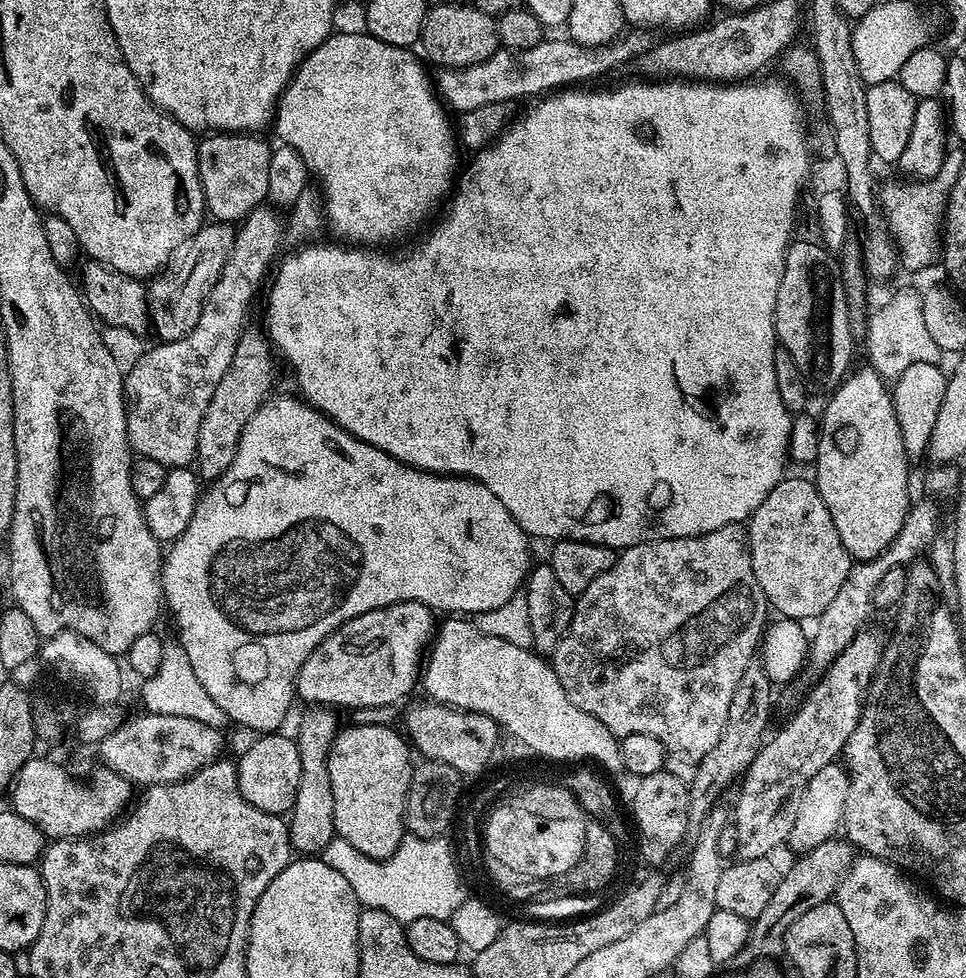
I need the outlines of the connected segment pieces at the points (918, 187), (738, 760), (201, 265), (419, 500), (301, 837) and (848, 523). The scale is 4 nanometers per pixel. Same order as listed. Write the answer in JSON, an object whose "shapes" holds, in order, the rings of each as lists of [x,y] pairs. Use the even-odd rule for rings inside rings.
{"shapes":[[[[906,182],[899,188],[896,184],[883,185],[882,188],[882,214],[884,210],[883,223],[886,225],[887,231],[891,233],[895,240],[896,247],[899,249],[899,259],[905,268],[924,268],[931,262],[932,258],[937,257],[934,250],[934,244],[938,242],[938,231],[942,220],[942,213],[946,207],[946,197],[948,195],[949,185],[938,184],[939,182]]],[[[753,658],[742,670],[742,679],[734,690],[734,698],[730,698],[730,710],[726,714],[726,726],[722,726],[722,734],[710,754],[706,754],[696,764],[694,778],[688,784],[689,818],[692,826],[703,825],[710,810],[721,803],[720,795],[728,787],[741,779],[742,773],[752,762],[761,745],[766,740],[764,731],[768,728],[768,719],[772,716],[772,691],[774,685],[766,674],[763,663]]],[[[208,222],[201,226],[172,255],[171,260],[151,281],[147,289],[148,303],[150,305],[150,328],[157,332],[161,341],[178,340],[188,335],[188,332],[198,322],[198,314],[202,314],[206,298],[210,290],[214,290],[214,282],[222,274],[228,261],[228,252],[232,249],[231,239],[220,240],[221,225]]],[[[299,395],[293,396],[276,396],[265,400],[264,405],[254,414],[254,418],[250,418],[250,422],[246,424],[246,430],[242,430],[242,438],[236,447],[234,462],[229,466],[223,474],[216,480],[211,481],[207,485],[206,491],[201,495],[199,502],[194,510],[194,518],[190,518],[190,526],[186,526],[186,530],[177,540],[171,541],[169,550],[162,560],[160,570],[160,584],[164,588],[163,603],[172,611],[172,616],[176,619],[176,628],[180,631],[178,643],[186,650],[186,658],[190,658],[190,666],[194,666],[194,674],[198,678],[198,682],[202,682],[202,686],[206,690],[206,694],[210,694],[210,698],[214,698],[214,702],[218,702],[218,706],[224,711],[225,717],[229,721],[232,720],[236,724],[241,724],[244,728],[249,728],[252,734],[267,734],[283,729],[284,719],[288,716],[288,711],[292,708],[292,700],[297,699],[296,679],[298,678],[298,670],[302,670],[302,662],[306,662],[306,658],[310,658],[310,654],[314,649],[322,643],[334,630],[338,630],[346,622],[350,622],[350,618],[358,618],[358,614],[366,614],[375,608],[382,606],[390,606],[398,602],[422,602],[426,607],[435,610],[437,613],[443,614],[479,614],[486,610],[498,610],[498,606],[510,602],[510,598],[514,598],[525,587],[530,571],[530,563],[528,564],[528,543],[530,537],[527,532],[522,530],[522,526],[518,526],[518,522],[514,522],[514,518],[510,514],[510,510],[506,510],[506,506],[502,506],[502,502],[498,502],[498,498],[494,498],[494,494],[490,494],[490,490],[486,490],[486,486],[482,486],[477,480],[466,476],[440,476],[437,472],[423,472],[417,468],[411,468],[409,464],[398,462],[390,454],[386,454],[382,450],[378,450],[378,446],[370,446],[366,442],[362,442],[358,438],[354,438],[346,430],[342,430],[342,426],[338,426],[328,416],[321,416],[316,409],[311,408],[308,401]]],[[[312,706],[300,720],[300,733],[294,739],[298,758],[302,758],[302,778],[298,782],[298,798],[290,813],[292,846],[300,854],[320,854],[336,835],[334,826],[334,794],[330,790],[328,755],[338,731],[337,713],[331,708]]],[[[871,366],[858,368],[849,371],[848,375],[841,380],[840,385],[827,397],[827,400],[829,399],[828,405],[824,408],[824,417],[818,420],[818,435],[814,440],[816,448],[814,461],[816,476],[814,475],[814,483],[816,489],[822,498],[822,502],[826,502],[826,510],[830,510],[830,518],[834,518],[834,530],[838,530],[838,538],[842,538],[842,546],[846,546],[846,550],[852,556],[853,561],[856,562],[878,558],[883,551],[886,551],[890,544],[894,542],[896,536],[898,536],[899,531],[902,530],[910,507],[910,499],[908,500],[908,464],[910,464],[910,458],[904,453],[902,434],[898,426],[898,418],[894,414],[889,385]]]]}

